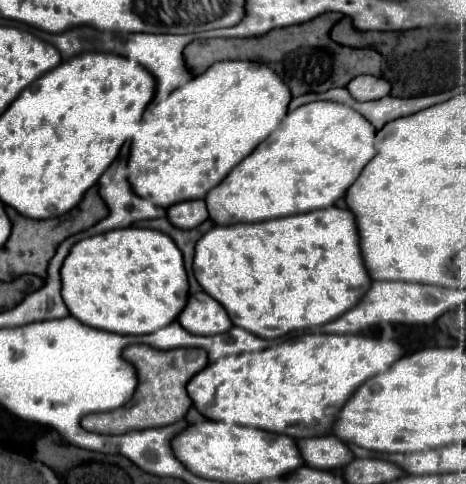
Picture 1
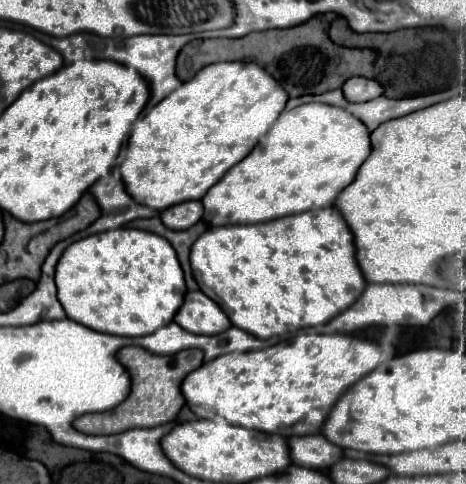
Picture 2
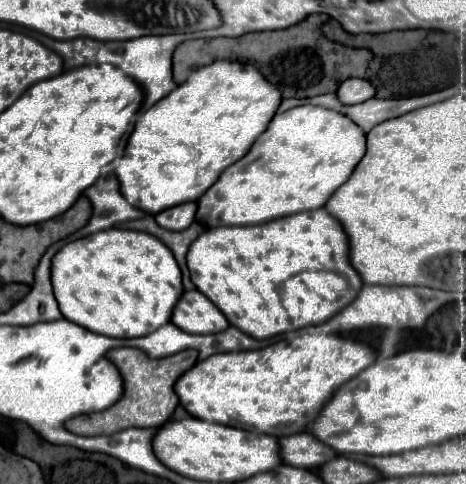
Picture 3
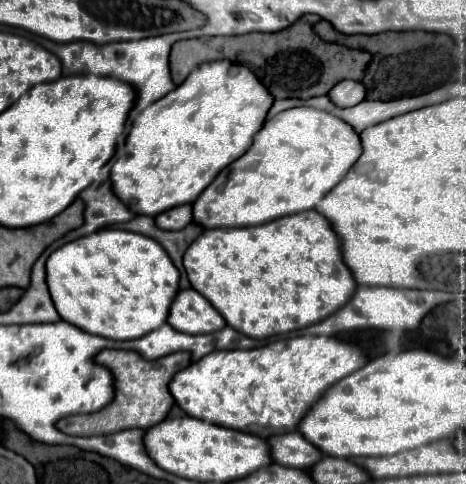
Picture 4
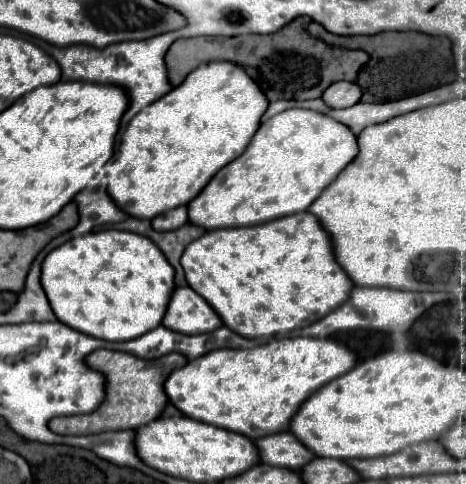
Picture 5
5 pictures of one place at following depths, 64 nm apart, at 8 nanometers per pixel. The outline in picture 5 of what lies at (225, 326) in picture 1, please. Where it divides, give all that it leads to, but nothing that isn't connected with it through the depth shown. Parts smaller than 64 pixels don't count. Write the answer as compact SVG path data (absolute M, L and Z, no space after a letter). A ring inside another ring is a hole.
M186 286L174 290L162 324L184 334L206 334L220 328L222 320L200 294Z

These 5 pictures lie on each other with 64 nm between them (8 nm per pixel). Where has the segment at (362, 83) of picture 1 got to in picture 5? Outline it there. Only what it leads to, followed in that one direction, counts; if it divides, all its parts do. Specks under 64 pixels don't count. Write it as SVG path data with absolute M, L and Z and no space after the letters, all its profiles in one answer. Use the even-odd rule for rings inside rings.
M334 82L324 94L322 100L330 106L330 108L350 108L354 104L358 104L362 98L362 90L358 84L354 82Z

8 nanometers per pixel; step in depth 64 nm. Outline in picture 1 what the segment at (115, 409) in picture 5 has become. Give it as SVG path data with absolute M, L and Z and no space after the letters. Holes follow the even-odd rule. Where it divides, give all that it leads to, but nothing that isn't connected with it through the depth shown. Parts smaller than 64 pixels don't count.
M132 344L122 352L122 356L128 362L132 362L138 372L138 390L134 398L118 410L84 416L82 428L98 434L126 434L130 430L158 428L184 420L186 412L192 406L192 400L186 392L186 384L192 376L196 376L200 370L204 370L210 364L206 350L200 348L156 350L148 344Z

